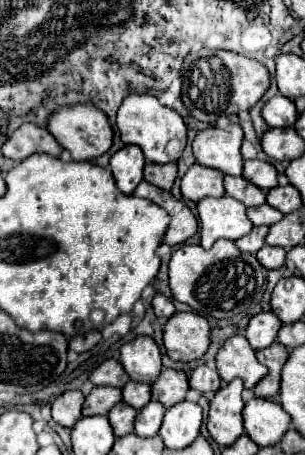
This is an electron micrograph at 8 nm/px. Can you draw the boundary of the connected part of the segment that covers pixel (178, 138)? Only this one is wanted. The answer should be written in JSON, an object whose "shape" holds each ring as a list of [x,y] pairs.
{"shape":[[[129,94],[119,106],[117,128],[125,144],[139,146],[145,158],[157,164],[177,162],[187,144],[187,128],[183,124],[183,118],[175,110],[159,104],[153,94]]]}

